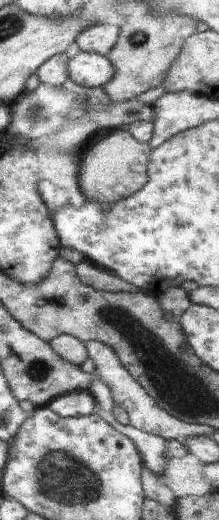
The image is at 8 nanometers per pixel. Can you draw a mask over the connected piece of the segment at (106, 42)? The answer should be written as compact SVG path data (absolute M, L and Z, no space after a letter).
M100 22L84 30L75 43L81 51L107 56L118 40L118 32L120 30L116 26Z

